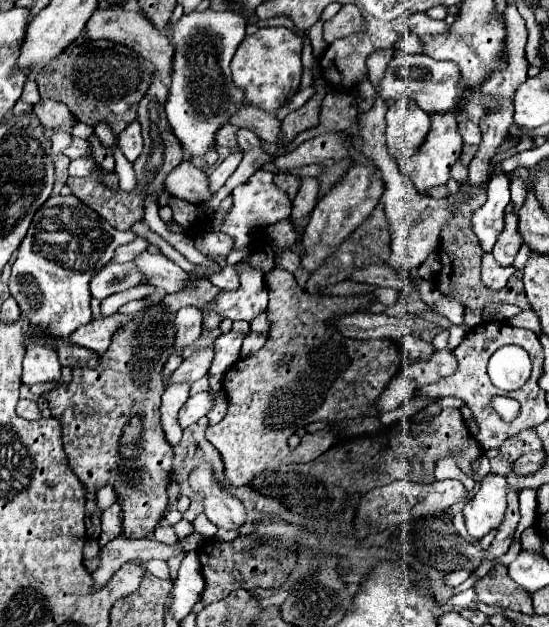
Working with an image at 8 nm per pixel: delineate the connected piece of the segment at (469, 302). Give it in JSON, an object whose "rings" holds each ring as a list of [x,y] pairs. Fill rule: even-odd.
{"rings":[[[458,160],[450,172],[451,178],[459,183],[459,191],[468,193],[470,198],[467,203],[455,205],[456,217],[452,217],[452,221],[448,221],[448,225],[444,225],[444,233],[440,239],[440,263],[442,269],[432,277],[432,283],[450,299],[458,301],[464,307],[464,321],[466,325],[472,329],[476,325],[480,325],[482,319],[482,311],[490,305],[518,305],[520,309],[530,309],[528,299],[524,297],[524,285],[522,285],[522,271],[516,271],[516,277],[510,277],[510,287],[504,287],[500,291],[492,291],[488,289],[482,279],[480,279],[480,259],[482,259],[482,247],[478,237],[472,233],[471,218],[474,211],[484,205],[486,202],[486,192],[476,188],[468,188],[466,186],[468,178],[468,169],[464,167]]]}

